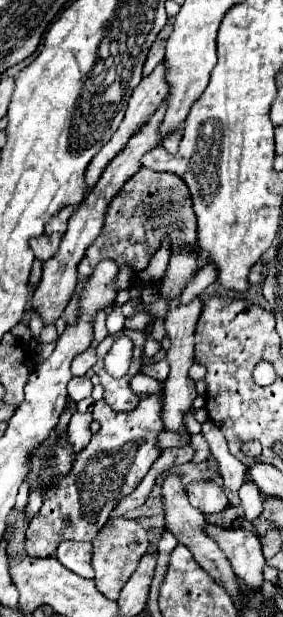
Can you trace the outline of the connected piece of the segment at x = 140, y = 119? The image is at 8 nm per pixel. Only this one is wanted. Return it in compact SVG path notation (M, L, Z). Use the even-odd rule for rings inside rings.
M159 64L157 68L155 68L155 72L151 74L151 76L147 76L147 78L143 78L141 80L141 84L135 88L135 94L131 96L131 102L129 102L129 108L127 108L127 112L125 112L125 118L123 118L123 122L121 122L121 126L119 126L119 130L113 134L113 138L95 154L95 158L89 162L89 166L87 166L87 170L85 170L85 182L87 182L87 192L97 184L97 180L101 178L101 174L103 174L103 170L107 168L107 164L111 162L111 158L115 158L125 146L127 146L127 142L129 142L129 138L131 136L135 136L145 124L147 124L147 120L151 118L151 114L155 114L155 110L157 110L157 106L163 102L167 98L167 82L165 82L165 66L163 64Z

